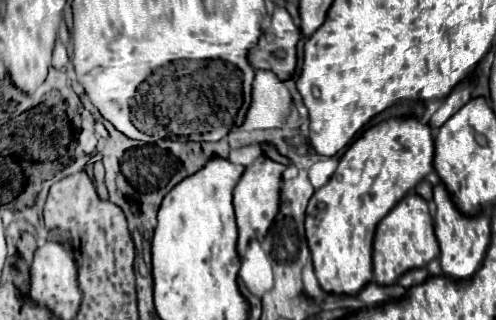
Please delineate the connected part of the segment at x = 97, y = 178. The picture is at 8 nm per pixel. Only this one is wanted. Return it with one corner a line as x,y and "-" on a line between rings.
96,162
94,166
94,186
96,186
96,192
102,200
108,200
108,190
106,190
106,184
104,184
104,170
100,166
102,162

